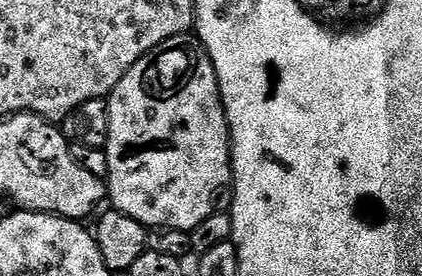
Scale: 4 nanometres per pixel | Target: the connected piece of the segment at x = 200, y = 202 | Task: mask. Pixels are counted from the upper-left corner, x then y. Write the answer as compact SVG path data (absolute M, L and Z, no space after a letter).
M182 35L174 37L172 41L166 41L160 49L152 49L150 53L143 55L143 59L139 59L139 63L135 63L135 67L131 67L131 71L127 71L127 75L123 75L123 79L113 88L107 100L111 131L104 151L109 164L107 197L110 202L113 200L111 202L112 208L117 209L123 215L131 215L131 219L135 219L149 229L171 227L172 229L184 229L186 231L199 227L199 223L203 223L203 219L207 219L212 213L230 208L230 186L233 184L233 144L229 141L229 124L227 123L225 108L221 102L221 92L215 75L215 67L211 63L209 53L201 46L200 41L192 36Z

